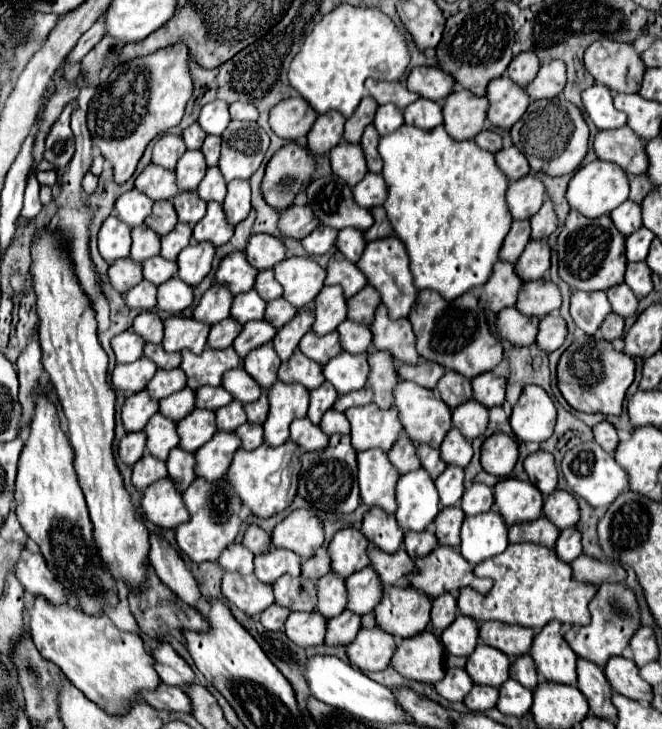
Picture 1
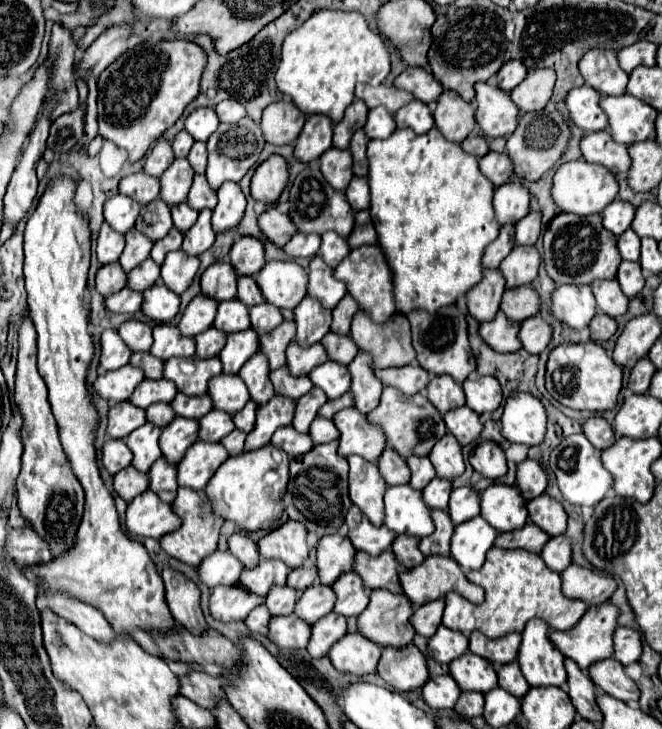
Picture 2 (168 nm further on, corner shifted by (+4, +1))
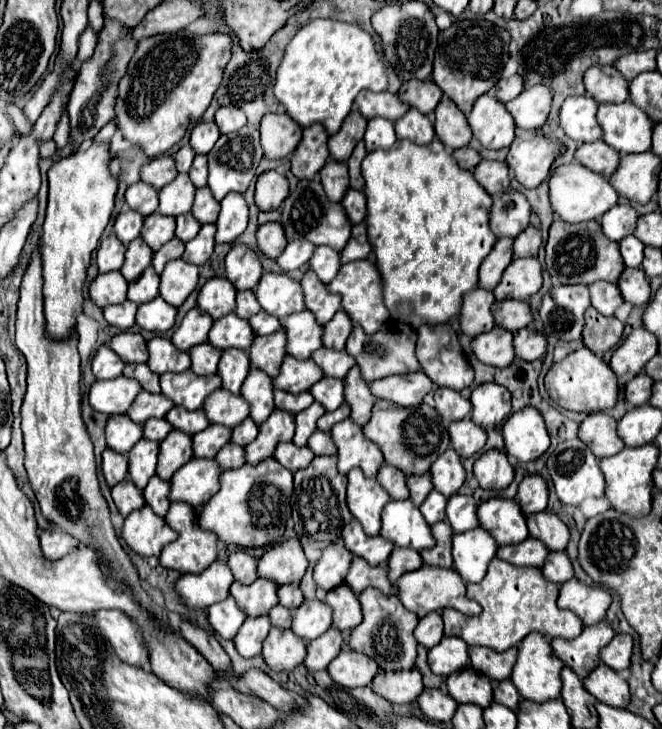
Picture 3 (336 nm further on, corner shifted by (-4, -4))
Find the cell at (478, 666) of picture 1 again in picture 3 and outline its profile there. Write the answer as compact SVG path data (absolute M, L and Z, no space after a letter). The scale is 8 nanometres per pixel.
M471 667L455 671L447 677L447 693L457 703L475 703L487 707L493 701L491 679L475 673Z

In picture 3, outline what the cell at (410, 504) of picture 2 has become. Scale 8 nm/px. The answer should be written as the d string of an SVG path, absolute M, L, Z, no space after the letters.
M411 499L389 501L381 515L381 535L399 547L411 547L417 551L435 545L435 537L427 521L423 521L421 511Z

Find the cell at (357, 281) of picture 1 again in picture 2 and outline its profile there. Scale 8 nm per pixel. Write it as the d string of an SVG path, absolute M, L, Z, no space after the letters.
M315 256L309 262L307 276L309 276L307 296L319 300L323 308L329 308L329 310L335 308L335 304L347 294L347 288L343 288L343 282L335 280L333 270L327 268L327 264L319 260L319 256Z

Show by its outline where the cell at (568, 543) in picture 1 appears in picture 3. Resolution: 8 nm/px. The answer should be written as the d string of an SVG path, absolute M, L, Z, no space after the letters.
M567 551L549 553L541 571L543 571L547 581L559 583L559 585L573 579L573 565L571 565L571 559L569 559Z

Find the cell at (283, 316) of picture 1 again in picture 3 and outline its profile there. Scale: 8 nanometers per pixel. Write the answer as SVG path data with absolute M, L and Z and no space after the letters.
M259 311L255 317L251 317L249 323L251 323L255 335L271 335L271 333L275 333L275 331L281 329L279 319L271 317L269 313L263 313L263 311Z

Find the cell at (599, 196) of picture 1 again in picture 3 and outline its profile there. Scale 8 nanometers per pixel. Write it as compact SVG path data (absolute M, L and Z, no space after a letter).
M569 163L561 165L555 169L555 173L549 179L549 199L553 205L553 211L567 223L581 223L581 221L591 221L591 219L601 219L617 201L619 193L615 187L609 183L607 177L585 169L579 163Z

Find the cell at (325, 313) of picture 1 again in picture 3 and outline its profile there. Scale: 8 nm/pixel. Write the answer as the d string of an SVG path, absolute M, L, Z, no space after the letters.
M295 313L281 325L289 339L287 353L295 359L309 359L323 345L323 325L317 325L313 313Z

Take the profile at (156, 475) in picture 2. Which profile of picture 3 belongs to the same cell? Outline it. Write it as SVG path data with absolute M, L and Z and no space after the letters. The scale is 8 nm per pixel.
M159 475L151 477L149 485L143 489L143 495L145 495L147 505L151 505L151 509L157 515L161 515L161 517L167 515L167 509L171 505L171 501L169 501L169 483L167 481L163 481Z

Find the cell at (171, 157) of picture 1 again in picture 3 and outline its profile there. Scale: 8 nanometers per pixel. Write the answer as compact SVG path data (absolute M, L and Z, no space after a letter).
M161 155L157 159L151 159L147 165L143 165L141 169L141 179L149 185L153 185L155 189L165 187L167 183L171 183L171 179L177 177L177 169L175 169L175 161L169 155Z

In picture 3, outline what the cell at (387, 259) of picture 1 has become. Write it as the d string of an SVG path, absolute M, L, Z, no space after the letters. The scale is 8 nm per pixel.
M359 259L353 263L345 263L337 277L327 285L327 289L331 293L339 293L343 297L343 311L347 311L347 315L359 323L365 333L375 333L383 327L383 323L389 319L387 307L383 305L383 291L381 291L381 273L375 265L373 259Z

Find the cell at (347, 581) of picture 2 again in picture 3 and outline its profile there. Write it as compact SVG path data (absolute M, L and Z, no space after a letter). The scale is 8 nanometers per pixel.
M339 585L337 589L329 591L325 603L333 607L333 625L341 631L357 627L363 619L363 609L359 605L359 599L355 593L351 593L351 587L347 585Z

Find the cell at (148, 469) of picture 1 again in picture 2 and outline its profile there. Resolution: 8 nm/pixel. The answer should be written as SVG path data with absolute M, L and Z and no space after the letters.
M127 466L113 476L113 490L125 502L131 502L135 496L139 496L147 490L147 474L139 474L139 472L135 472L133 466Z

